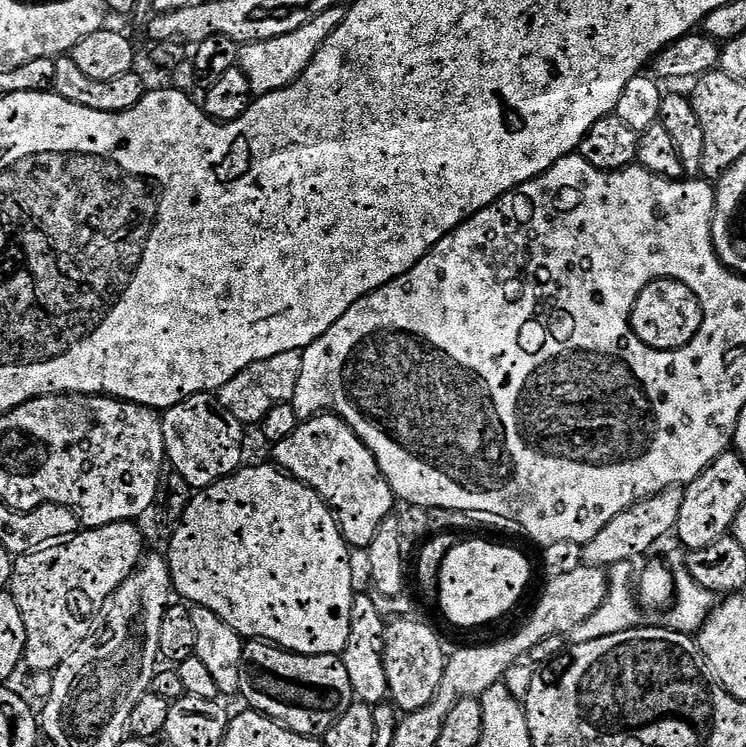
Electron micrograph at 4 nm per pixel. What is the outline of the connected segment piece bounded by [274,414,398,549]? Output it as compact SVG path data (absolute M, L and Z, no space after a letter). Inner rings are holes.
M317 414L307 417L294 430L294 434L287 440L279 441L275 445L275 463L281 469L287 470L297 480L303 480L315 488L329 505L334 509L337 520L340 521L340 531L344 539L348 541L353 549L363 549L372 543L380 528L382 521L393 515L392 507L398 504L398 497L393 492L388 479L384 477L382 470L371 449L362 440L356 431L345 422L344 417L339 414Z

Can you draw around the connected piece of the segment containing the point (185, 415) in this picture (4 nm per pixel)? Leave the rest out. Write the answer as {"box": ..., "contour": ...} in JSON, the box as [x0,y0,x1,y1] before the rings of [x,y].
{"box":[163,394,245,489],"contour":[[[201,394],[193,396],[184,401],[183,404],[171,409],[163,417],[164,421],[164,447],[170,453],[170,460],[184,467],[184,480],[188,484],[196,484],[197,489],[207,488],[214,481],[219,480],[221,476],[231,476],[245,463],[244,460],[244,432],[245,425],[230,414],[220,405],[219,399],[209,398]]]}

